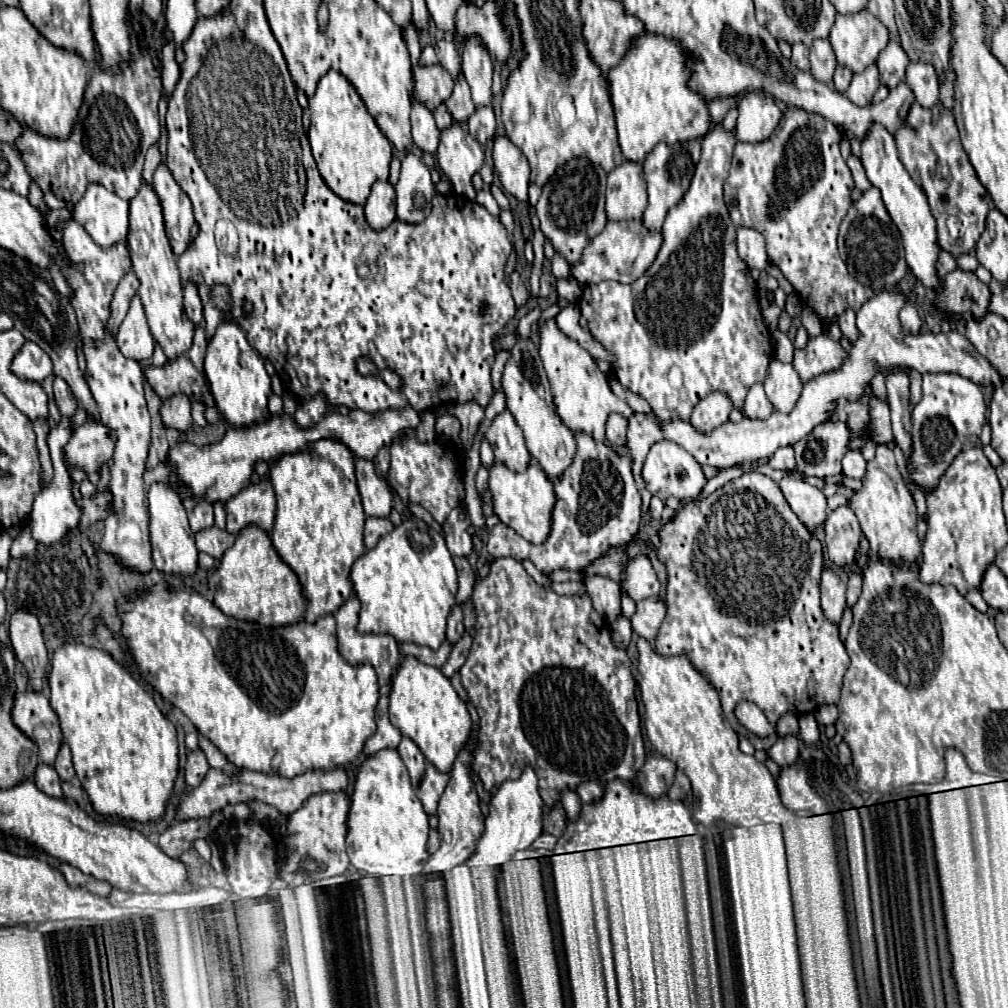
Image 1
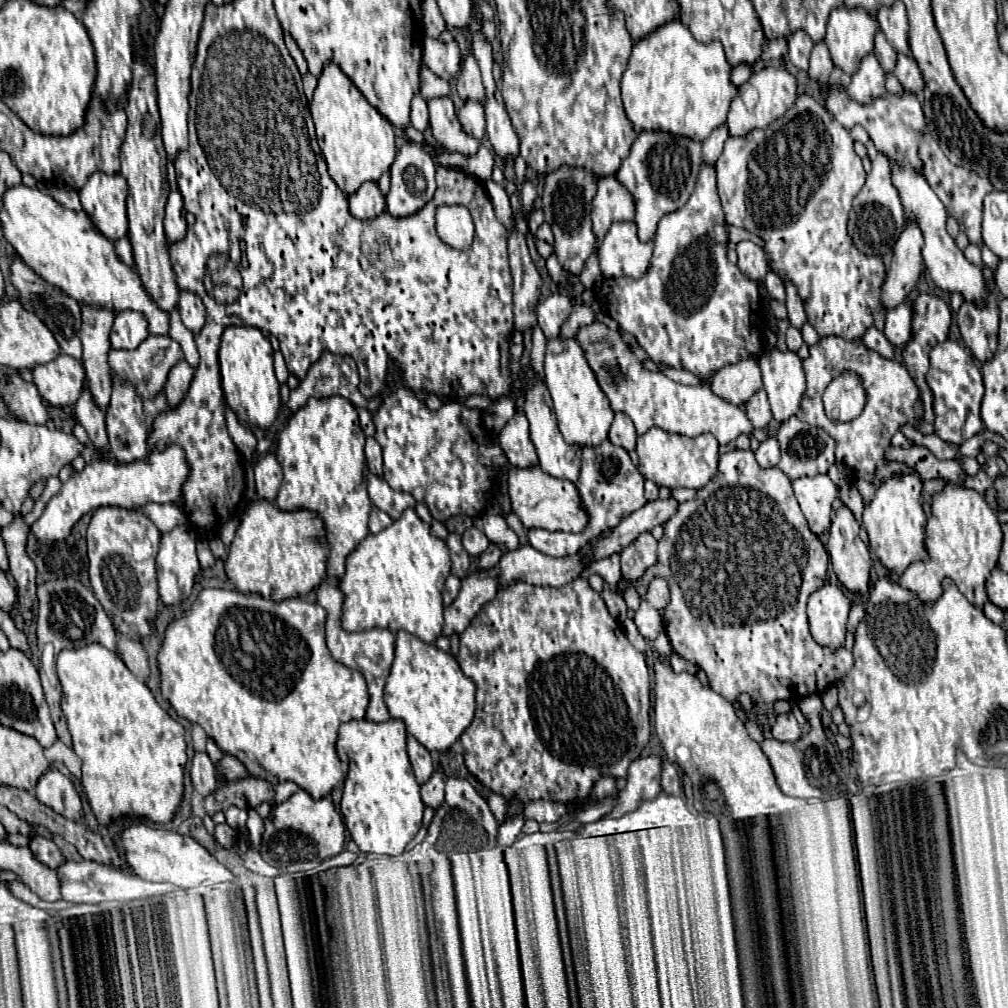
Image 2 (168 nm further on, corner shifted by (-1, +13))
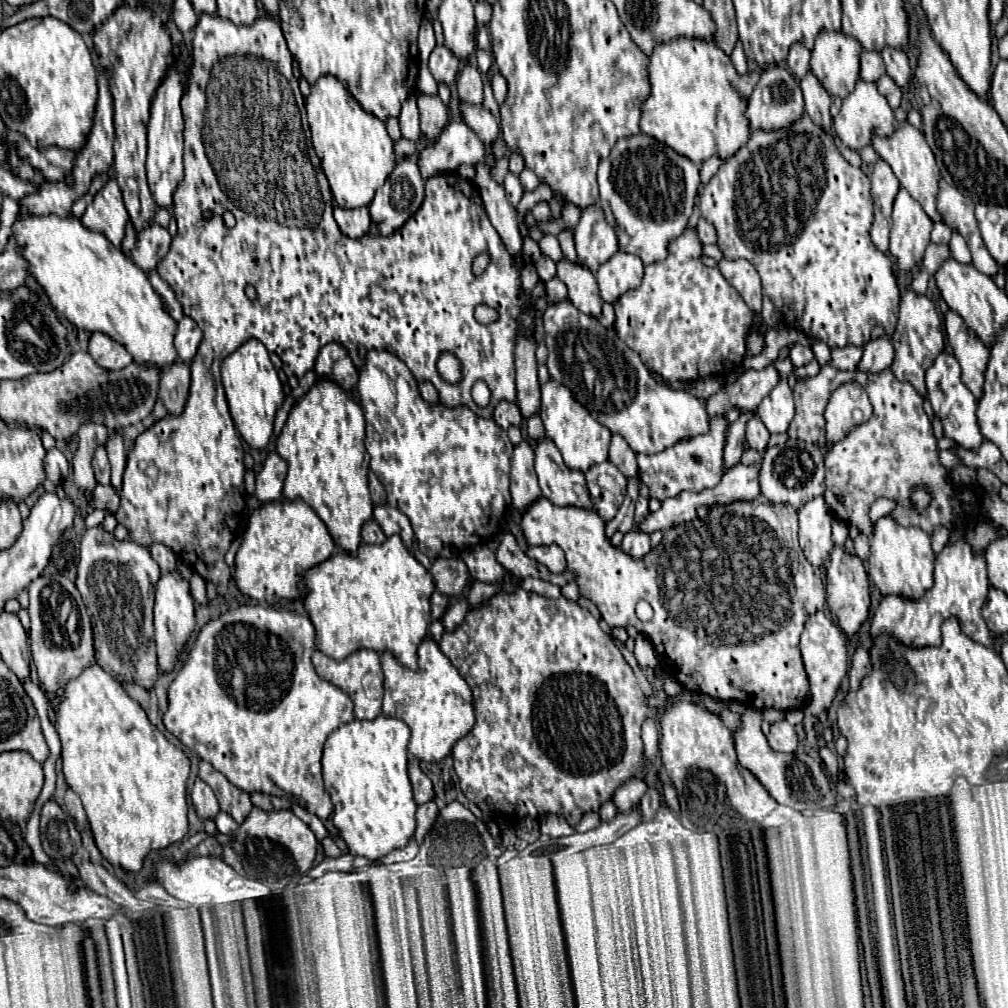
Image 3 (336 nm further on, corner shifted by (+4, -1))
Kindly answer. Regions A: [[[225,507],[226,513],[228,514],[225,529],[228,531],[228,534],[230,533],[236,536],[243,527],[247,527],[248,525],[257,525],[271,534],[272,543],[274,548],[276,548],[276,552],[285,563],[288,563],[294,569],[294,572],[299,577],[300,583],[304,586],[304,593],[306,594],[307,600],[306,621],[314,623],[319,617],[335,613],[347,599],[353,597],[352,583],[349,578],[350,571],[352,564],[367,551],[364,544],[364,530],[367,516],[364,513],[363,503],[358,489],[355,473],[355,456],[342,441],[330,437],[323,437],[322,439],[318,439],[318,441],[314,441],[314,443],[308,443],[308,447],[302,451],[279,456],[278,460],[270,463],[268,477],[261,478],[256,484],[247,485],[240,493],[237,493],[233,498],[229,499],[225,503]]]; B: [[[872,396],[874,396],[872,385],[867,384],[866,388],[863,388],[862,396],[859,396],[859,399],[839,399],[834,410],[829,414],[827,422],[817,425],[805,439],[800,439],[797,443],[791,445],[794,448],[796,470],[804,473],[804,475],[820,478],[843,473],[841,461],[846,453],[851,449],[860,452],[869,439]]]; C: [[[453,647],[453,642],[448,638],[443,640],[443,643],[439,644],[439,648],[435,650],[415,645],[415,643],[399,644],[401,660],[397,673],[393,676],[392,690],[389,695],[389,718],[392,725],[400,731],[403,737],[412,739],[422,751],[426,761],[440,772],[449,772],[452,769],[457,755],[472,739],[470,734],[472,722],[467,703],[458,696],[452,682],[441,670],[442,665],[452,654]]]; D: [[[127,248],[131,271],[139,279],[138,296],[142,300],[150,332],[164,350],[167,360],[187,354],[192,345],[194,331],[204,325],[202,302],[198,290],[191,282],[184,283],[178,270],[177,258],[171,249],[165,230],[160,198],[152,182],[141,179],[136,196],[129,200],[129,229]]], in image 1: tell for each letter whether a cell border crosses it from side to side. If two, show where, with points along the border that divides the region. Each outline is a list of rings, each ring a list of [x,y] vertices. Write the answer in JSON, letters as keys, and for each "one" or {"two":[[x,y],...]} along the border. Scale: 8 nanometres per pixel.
{"A":{"two":[[268,476],[275,495],[275,511],[270,532]]},"B":{"two":[[826,422],[839,420],[845,424],[851,434],[847,442],[849,449]]},"C":{"two":[[401,658],[405,654],[412,654],[423,662],[440,668]]},"D":{"two":[[184,283],[182,286],[182,310],[195,327]]}}

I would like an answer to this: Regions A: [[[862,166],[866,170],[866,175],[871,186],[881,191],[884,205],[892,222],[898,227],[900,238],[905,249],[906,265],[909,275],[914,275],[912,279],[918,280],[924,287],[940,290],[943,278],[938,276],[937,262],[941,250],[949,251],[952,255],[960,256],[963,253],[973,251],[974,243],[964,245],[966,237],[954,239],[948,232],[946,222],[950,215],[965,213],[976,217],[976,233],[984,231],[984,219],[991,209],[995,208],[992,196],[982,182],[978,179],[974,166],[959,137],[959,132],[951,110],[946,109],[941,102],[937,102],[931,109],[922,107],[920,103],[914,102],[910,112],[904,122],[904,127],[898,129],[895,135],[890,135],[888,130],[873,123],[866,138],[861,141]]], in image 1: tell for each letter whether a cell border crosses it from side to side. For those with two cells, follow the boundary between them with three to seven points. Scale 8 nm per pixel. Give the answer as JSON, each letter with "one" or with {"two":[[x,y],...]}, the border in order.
{"A":{"two":[[893,136],[899,159],[925,195],[936,221],[936,237],[941,249]]}}

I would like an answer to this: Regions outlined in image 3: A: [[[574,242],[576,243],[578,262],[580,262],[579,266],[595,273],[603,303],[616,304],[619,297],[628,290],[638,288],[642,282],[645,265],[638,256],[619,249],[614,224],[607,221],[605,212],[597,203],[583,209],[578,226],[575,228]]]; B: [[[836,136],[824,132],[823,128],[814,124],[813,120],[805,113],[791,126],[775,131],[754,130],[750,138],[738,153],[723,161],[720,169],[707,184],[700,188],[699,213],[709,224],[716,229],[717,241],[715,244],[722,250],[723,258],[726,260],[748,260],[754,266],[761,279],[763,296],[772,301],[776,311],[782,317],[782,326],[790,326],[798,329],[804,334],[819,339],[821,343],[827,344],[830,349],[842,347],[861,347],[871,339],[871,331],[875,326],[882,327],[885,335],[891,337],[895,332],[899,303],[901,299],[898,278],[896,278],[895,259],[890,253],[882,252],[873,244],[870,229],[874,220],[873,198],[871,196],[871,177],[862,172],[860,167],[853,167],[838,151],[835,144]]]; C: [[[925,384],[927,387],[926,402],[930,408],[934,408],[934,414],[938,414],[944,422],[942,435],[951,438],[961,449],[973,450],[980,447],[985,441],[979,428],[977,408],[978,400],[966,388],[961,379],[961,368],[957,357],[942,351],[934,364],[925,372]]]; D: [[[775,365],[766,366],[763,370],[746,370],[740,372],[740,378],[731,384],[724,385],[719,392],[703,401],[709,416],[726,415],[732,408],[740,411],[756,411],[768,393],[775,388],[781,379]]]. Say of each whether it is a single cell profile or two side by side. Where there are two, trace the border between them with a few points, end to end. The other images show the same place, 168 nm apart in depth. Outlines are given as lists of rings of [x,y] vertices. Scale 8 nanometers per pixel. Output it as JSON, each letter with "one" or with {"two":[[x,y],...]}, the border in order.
{"A":{"two":[[619,249],[604,261],[595,272]]},"B":"one","C":"one","D":"one"}

